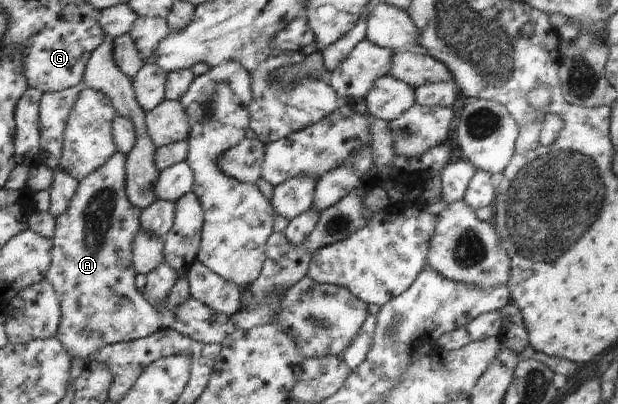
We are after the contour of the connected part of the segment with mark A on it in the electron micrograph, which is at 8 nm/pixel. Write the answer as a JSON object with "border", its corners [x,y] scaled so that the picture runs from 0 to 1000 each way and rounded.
{"border":[[[188,374],[165,413],[159,413],[159,418],[152,418],[139,443],[133,443],[128,450],[126,468],[123,468],[123,478],[120,478],[120,488],[117,488],[117,498],[113,498],[113,507],[110,507],[110,517],[100,527],[100,532],[94,532],[94,537],[87,540],[87,552],[91,552],[91,562],[87,562],[87,582],[84,582],[84,651],[76,673],[76,696],[87,710],[87,720],[91,720],[91,730],[94,730],[94,745],[97,745],[99,762],[99,795],[94,809],[94,824],[91,824],[89,839],[94,839],[104,854],[104,864],[110,869],[112,884],[120,889],[120,884],[126,884],[126,889],[133,889],[138,894],[149,879],[149,874],[155,874],[155,869],[162,869],[165,859],[172,854],[180,854],[193,847],[207,847],[207,844],[220,844],[220,839],[228,839],[233,834],[239,834],[239,829],[248,829],[254,824],[262,812],[262,795],[259,795],[259,775],[252,770],[252,765],[246,762],[239,745],[235,745],[228,725],[223,723],[223,715],[218,710],[218,688],[222,683],[220,671],[217,671],[217,661],[214,661],[214,597],[217,597],[217,582],[223,577],[227,564],[225,540],[228,520],[215,512],[210,505],[210,498],[206,493],[204,473],[202,473],[202,450],[204,450],[204,406],[206,384],[201,379],[193,379]]]}

